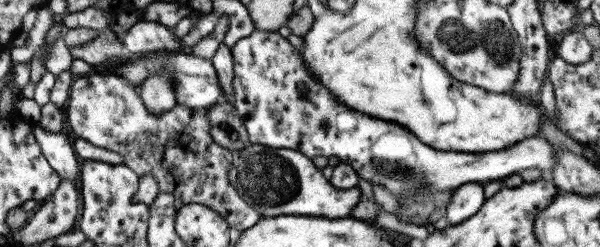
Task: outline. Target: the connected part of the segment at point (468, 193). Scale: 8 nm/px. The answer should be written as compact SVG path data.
M465 183L457 187L449 204L447 204L445 217L447 224L457 225L474 216L486 199L483 196L484 184Z

